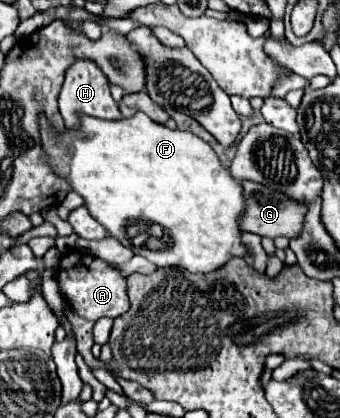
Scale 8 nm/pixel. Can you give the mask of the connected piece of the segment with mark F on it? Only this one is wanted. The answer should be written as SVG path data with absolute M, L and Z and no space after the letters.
M136 113L130 119L118 121L104 121L96 117L84 117L80 131L64 131L62 137L56 137L54 131L48 127L44 117L42 123L42 145L48 155L48 161L56 175L68 179L72 189L84 197L84 205L88 207L90 215L102 223L108 233L120 239L124 245L126 239L126 225L134 221L150 221L162 225L162 229L170 235L172 243L164 251L150 251L142 249L136 253L144 255L156 267L180 267L190 273L212 273L222 269L232 257L248 257L248 249L242 243L242 229L240 217L244 215L244 193L242 185L232 179L230 171L220 165L218 155L214 149L202 141L200 137L168 129L150 121L144 113Z

